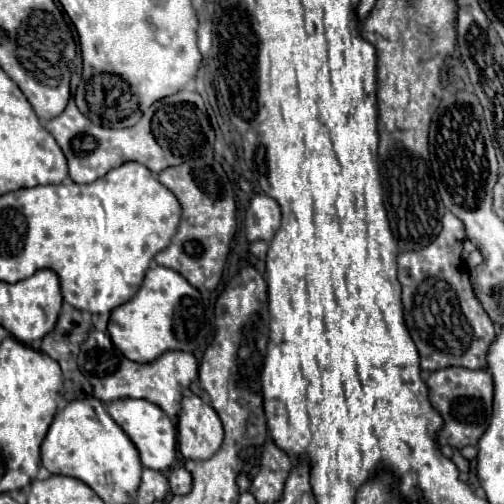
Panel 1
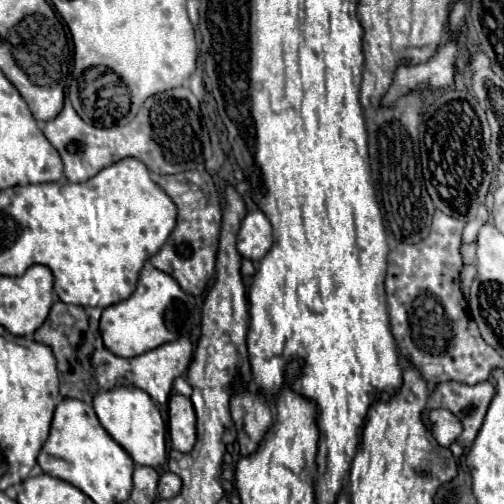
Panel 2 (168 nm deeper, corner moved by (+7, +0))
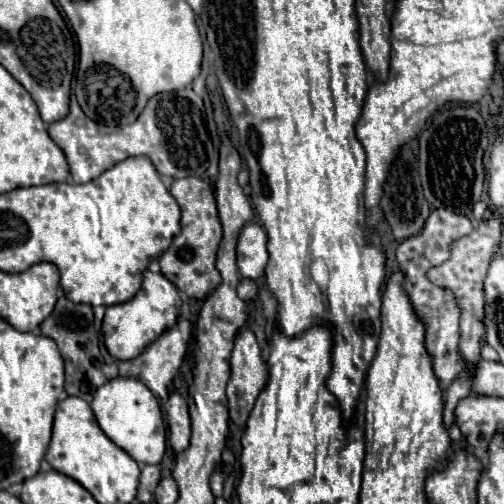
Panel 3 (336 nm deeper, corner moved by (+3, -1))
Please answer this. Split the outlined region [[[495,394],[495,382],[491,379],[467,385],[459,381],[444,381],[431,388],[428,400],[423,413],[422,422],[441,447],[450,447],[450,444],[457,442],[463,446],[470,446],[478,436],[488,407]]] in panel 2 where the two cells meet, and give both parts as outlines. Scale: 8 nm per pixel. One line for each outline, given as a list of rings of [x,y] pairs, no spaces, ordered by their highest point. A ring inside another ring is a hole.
[[[491,379],[476,383],[475,385],[467,385],[466,383],[459,383],[459,381],[444,381],[443,383],[438,383],[433,386],[433,388],[431,388],[431,392],[429,392],[426,407],[423,409],[423,413],[421,413],[422,422],[424,422],[426,429],[430,429],[430,411],[436,409],[451,411],[452,414],[460,420],[463,427],[461,436],[458,436],[457,438],[457,443],[471,447],[482,427],[485,415],[494,394],[495,382],[491,381]]]
[[[436,409],[430,411],[429,422],[431,433],[441,447],[450,447],[450,444],[457,442],[458,436],[461,436],[463,427],[460,420],[445,409]]]

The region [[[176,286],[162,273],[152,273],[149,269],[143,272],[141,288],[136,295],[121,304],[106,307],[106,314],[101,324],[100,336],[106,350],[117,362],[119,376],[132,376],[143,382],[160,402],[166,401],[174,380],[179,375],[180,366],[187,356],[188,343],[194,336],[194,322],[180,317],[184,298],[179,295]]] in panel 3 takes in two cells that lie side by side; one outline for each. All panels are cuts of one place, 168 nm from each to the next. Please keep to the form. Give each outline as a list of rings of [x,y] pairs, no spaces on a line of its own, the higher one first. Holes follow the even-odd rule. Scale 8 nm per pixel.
[[[146,269],[143,272],[141,288],[131,300],[106,307],[100,336],[106,350],[116,362],[137,358],[164,330],[176,324],[184,301],[179,292],[162,273],[155,274]]]
[[[179,317],[176,324],[164,330],[156,340],[150,343],[137,358],[128,361],[117,361],[119,376],[132,376],[143,382],[160,402],[166,401],[174,380],[179,375],[180,366],[187,356],[188,343],[194,336],[194,322]]]

